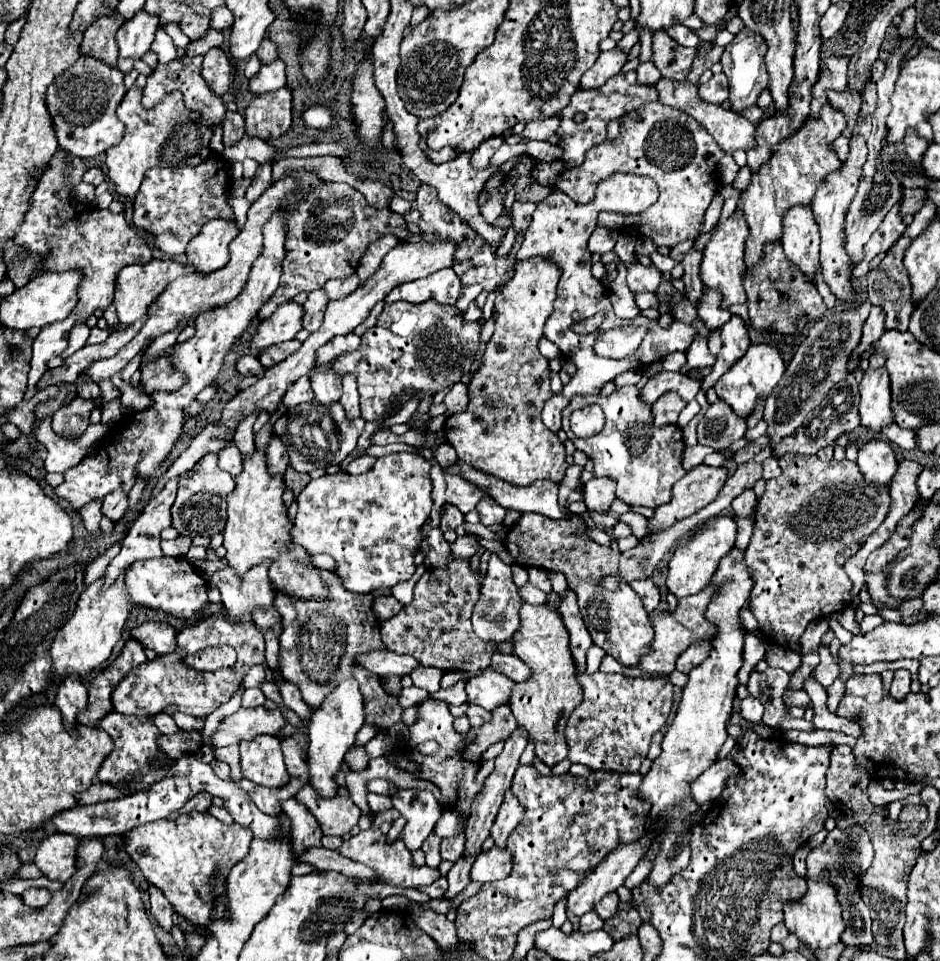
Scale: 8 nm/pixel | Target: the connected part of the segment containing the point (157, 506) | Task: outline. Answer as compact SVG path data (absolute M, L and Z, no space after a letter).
M172 479L166 483L166 487L160 491L160 495L156 499L152 499L146 507L144 507L144 513L140 515L140 519L132 525L132 529L128 531L128 535L124 537L124 545L120 549L120 553L110 561L108 569L106 569L106 575L104 579L108 581L108 585L112 585L118 575L128 567L132 565L132 561L140 561L140 559L152 559L160 558L163 556L162 549L160 549L160 531L170 527L170 507L176 499L176 489L178 489L178 479Z

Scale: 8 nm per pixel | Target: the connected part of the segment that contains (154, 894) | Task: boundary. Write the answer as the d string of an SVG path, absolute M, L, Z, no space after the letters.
M150 885L148 893L150 893L150 913L152 913L154 919L162 925L162 929L170 933L172 923L174 923L174 911L172 911L172 905L168 903L168 899L164 897L164 893L162 893L158 887Z

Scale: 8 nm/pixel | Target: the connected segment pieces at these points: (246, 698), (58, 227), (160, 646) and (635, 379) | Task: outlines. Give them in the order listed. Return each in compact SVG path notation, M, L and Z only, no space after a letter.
M246 689L244 695L242 695L242 707L244 709L260 707L260 705L264 705L264 701L266 701L266 697L264 697L264 693L260 689Z
M58 149L48 161L48 169L42 173L40 183L32 193L32 205L26 213L24 225L16 231L14 237L16 245L28 251L28 257L8 263L6 277L16 287L24 287L34 277L34 273L80 271L84 275L78 283L78 303L72 313L64 321L46 325L34 339L34 357L24 399L32 399L40 391L38 381L48 369L48 361L66 349L74 323L84 323L96 309L106 309L112 303L118 271L130 263L148 263L152 259L152 249L148 247L146 239L126 223L124 213L112 213L110 209L80 209L80 203L72 197L72 187L82 181L86 169L88 167L80 157Z
M142 623L140 627L132 629L132 637L158 655L172 653L176 649L176 629L166 623Z
M632 369L617 375L614 379L616 386L636 385L642 377L640 370Z

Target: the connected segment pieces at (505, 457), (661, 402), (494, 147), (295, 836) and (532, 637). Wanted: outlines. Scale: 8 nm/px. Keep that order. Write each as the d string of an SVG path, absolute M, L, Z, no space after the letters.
M530 257L526 261L520 261L516 265L516 277L500 289L494 301L494 309L498 313L496 317L496 331L486 345L484 363L474 373L472 381L468 383L470 391L470 405L466 411L456 413L448 417L444 425L446 441L456 449L462 461L468 461L470 465L476 465L476 469L490 473L498 479L504 479L512 485L530 485L532 481L562 481L566 473L566 453L564 445L558 439L556 433L548 431L544 423L540 421L540 409L544 407L544 401L552 397L550 391L550 367L548 359L544 359L538 351L538 339L542 337L542 329L546 319L552 313L552 303L556 299L556 285L560 279L560 269L552 259L546 257Z
M670 391L664 393L654 405L652 405L652 413L654 413L654 423L656 425L670 425L678 421L678 413L682 411L682 407L686 407L686 401L682 405L682 399L678 393Z
M500 135L500 137L490 137L490 139L482 141L482 143L478 145L478 149L474 151L474 155L472 155L472 167L474 167L474 169L484 169L484 167L488 167L492 155L498 151L498 147L500 147L502 143L504 143L502 135Z
M294 797L282 801L282 811L290 817L292 823L292 843L296 855L302 855L310 847L322 847L322 833L316 825L316 819L312 819L312 813L304 809Z
M522 601L514 645L516 657L530 667L532 677L524 681L524 685L514 685L510 709L518 725L528 729L528 739L534 741L536 755L548 767L554 767L568 753L564 741L568 713L572 713L572 707L580 705L580 683L576 681L576 669L568 649L568 631L564 629L562 617L554 609L548 609L548 605L530 605Z

